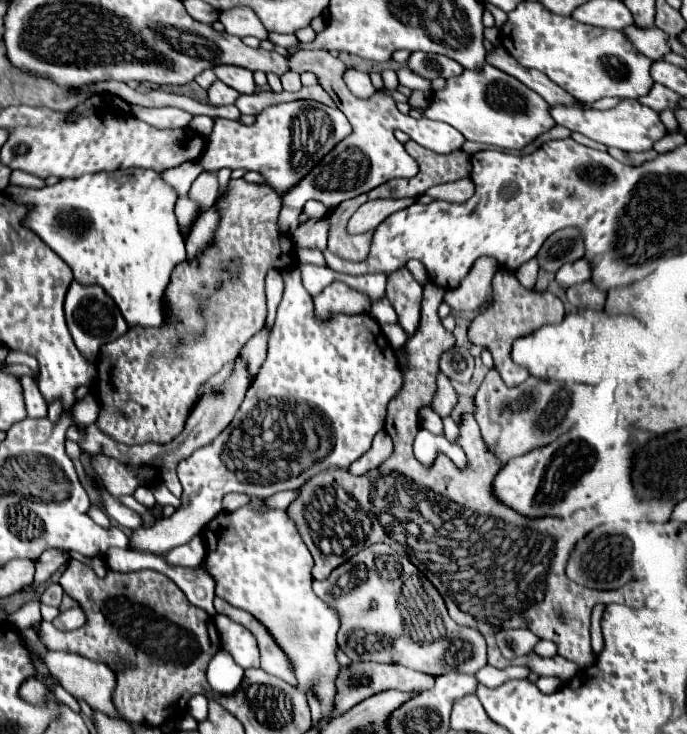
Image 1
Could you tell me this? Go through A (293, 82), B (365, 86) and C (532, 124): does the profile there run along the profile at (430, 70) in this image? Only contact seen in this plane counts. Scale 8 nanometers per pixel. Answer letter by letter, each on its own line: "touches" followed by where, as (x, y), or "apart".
A: apart
B: apart
C: touches (456, 75)

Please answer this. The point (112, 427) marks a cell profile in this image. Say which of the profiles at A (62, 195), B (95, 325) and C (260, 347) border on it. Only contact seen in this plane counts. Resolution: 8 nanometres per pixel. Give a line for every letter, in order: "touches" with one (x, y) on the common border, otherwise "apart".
A: touches (164, 291)
B: touches (109, 342)
C: touches (250, 339)

